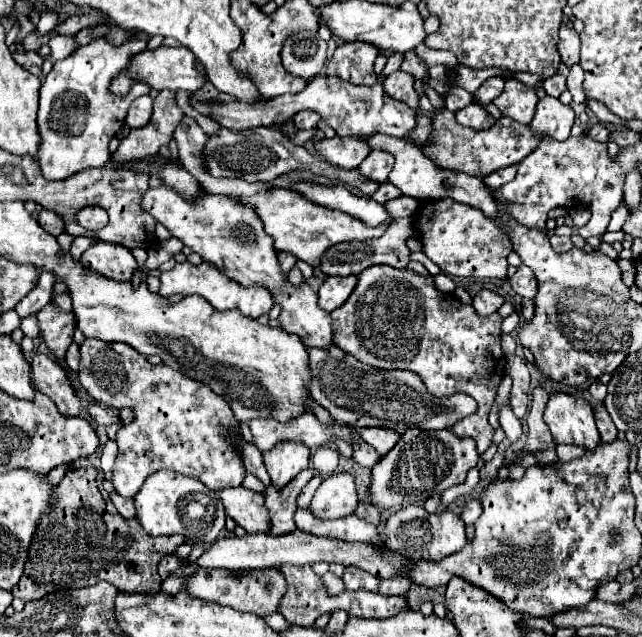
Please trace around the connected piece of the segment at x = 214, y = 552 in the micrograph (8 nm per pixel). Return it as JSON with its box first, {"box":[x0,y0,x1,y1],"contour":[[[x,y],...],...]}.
{"box":[197,530,399,578],"contour":[[[293,530],[283,536],[269,536],[269,534],[245,534],[243,538],[231,536],[231,538],[219,538],[213,546],[209,546],[197,564],[201,568],[233,568],[233,570],[247,570],[247,568],[269,568],[269,566],[279,566],[279,564],[313,564],[313,562],[337,562],[343,566],[357,566],[365,572],[371,572],[373,576],[379,578],[393,578],[399,576],[387,560],[379,560],[367,544],[351,544],[351,542],[339,542],[331,538],[321,538],[315,534],[307,534],[301,530]]]}

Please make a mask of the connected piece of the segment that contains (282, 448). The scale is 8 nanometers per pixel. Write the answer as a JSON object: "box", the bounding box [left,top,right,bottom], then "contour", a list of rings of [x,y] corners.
{"box":[263,442,309,488],"contour":[[[279,442],[271,450],[263,452],[265,468],[271,476],[273,486],[281,488],[289,480],[293,480],[303,468],[309,466],[309,448],[303,442]]]}

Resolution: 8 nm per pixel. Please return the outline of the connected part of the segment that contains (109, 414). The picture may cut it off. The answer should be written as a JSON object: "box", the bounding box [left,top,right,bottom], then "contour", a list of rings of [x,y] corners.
{"box":[87,402,121,426],"contour":[[[89,402],[89,404],[87,404],[87,412],[89,412],[89,416],[91,416],[97,424],[103,424],[103,426],[119,424],[119,426],[121,426],[121,420],[117,418],[117,414],[115,414],[111,408],[107,408],[107,406],[101,408],[97,402]]]}

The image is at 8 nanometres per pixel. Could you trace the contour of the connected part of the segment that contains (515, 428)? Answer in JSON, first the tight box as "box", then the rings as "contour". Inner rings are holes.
{"box":[499,406,523,442],"contour":[[[509,406],[501,408],[501,416],[499,416],[499,424],[503,426],[509,442],[517,442],[523,434],[523,426],[521,426],[521,420],[513,414],[513,410]]]}

